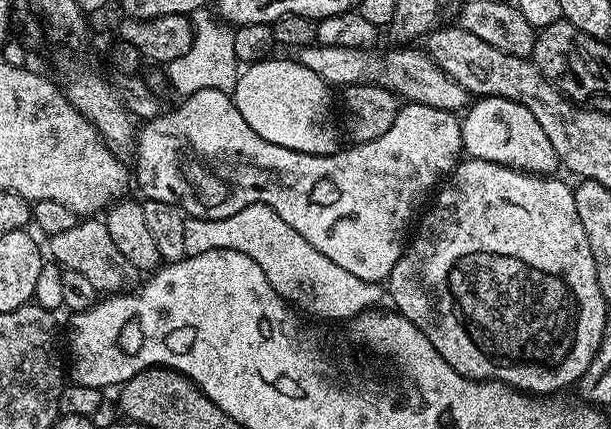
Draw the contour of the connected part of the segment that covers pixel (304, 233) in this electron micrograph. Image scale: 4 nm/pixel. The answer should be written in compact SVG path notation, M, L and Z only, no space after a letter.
M197 90L191 96L182 97L178 102L180 103L179 108L173 109L172 112L171 109L163 111L157 118L146 121L137 132L135 152L137 157L139 156L139 161L136 162L135 168L133 164L133 180L136 185L139 183L140 190L144 192L142 195L146 199L169 202L169 206L177 206L188 217L196 220L229 218L249 206L264 204L277 214L281 214L281 219L284 222L289 222L289 226L293 226L293 230L297 230L297 234L301 234L301 238L305 238L305 242L309 242L309 246L313 246L313 250L321 250L321 254L325 254L325 258L329 258L329 262L337 262L337 266L349 270L349 274L374 284L386 281L387 277L391 275L393 266L397 266L397 262L403 257L405 237L408 235L407 220L413 219L412 221L414 221L416 219L417 213L424 207L423 199L427 195L428 199L436 191L440 181L450 176L457 161L464 155L460 117L454 112L437 110L437 106L404 103L400 107L397 118L393 118L393 126L389 126L389 130L385 130L385 134L381 134L381 138L373 138L364 144L356 143L351 146L355 148L344 147L328 156L318 156L317 154L289 150L285 146L277 146L273 142L265 142L265 138L261 138L261 134L257 134L257 130L253 130L253 126L249 126L249 122L245 122L245 118L241 118L241 110L237 110L234 99L221 90Z

